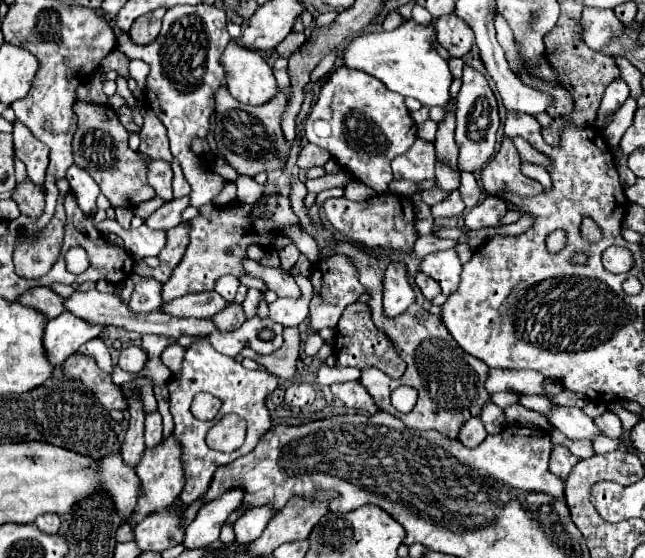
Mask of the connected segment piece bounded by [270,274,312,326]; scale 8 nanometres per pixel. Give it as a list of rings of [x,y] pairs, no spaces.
[[[294,276],[302,294],[300,298],[278,298],[270,304],[270,318],[282,326],[298,326],[308,316],[308,304],[312,298],[312,284],[308,276]]]

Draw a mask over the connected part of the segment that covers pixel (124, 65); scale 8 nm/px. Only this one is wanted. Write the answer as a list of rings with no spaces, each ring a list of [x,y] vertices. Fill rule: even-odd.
[[[112,50],[104,62],[102,62],[102,72],[108,72],[108,70],[116,70],[120,76],[128,78],[128,58],[120,52],[120,50]]]

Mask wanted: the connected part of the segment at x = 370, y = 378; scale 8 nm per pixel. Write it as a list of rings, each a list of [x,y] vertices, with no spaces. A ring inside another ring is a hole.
[[[338,242],[336,252],[348,254],[352,258],[352,262],[356,264],[356,268],[360,270],[360,282],[364,282],[364,286],[368,286],[368,294],[370,294],[368,306],[372,308],[372,320],[374,320],[376,328],[380,328],[384,334],[388,334],[388,338],[394,342],[402,360],[408,364],[406,374],[398,380],[390,380],[377,368],[364,368],[361,371],[360,382],[366,386],[366,390],[370,392],[374,402],[380,406],[380,410],[390,412],[392,416],[400,418],[408,428],[438,430],[440,434],[444,434],[448,438],[456,438],[460,428],[466,424],[466,420],[478,416],[484,402],[490,398],[490,394],[484,388],[484,382],[488,376],[488,366],[484,362],[480,362],[478,358],[472,358],[470,354],[460,350],[460,346],[456,346],[456,342],[452,342],[450,334],[444,330],[444,324],[438,322],[438,316],[430,314],[428,310],[420,308],[418,304],[412,304],[404,314],[400,314],[400,318],[392,318],[392,322],[388,322],[388,318],[384,318],[382,296],[380,296],[380,276],[384,274],[386,266],[390,264],[390,258],[386,258],[386,256],[376,258],[348,242]],[[398,386],[412,386],[418,390],[418,402],[410,414],[402,414],[390,404],[390,394]]]

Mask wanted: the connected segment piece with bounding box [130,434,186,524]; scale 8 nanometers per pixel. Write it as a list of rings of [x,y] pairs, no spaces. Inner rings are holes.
[[[174,434],[164,438],[158,446],[144,450],[144,454],[142,454],[142,458],[140,458],[138,466],[136,466],[136,474],[140,476],[144,494],[142,494],[142,498],[140,498],[140,502],[138,502],[136,510],[134,510],[134,516],[132,516],[130,524],[144,520],[152,512],[158,512],[158,510],[164,510],[164,508],[172,506],[178,500],[178,496],[180,496],[180,492],[182,492],[182,488],[186,484],[184,462],[182,462],[182,448],[176,442]]]

